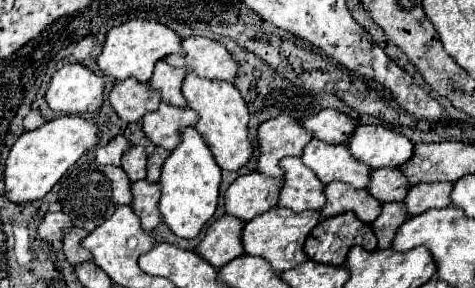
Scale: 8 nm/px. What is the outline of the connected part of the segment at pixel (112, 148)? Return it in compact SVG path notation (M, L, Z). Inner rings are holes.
M116 135L114 139L110 139L104 147L98 147L96 151L96 161L100 161L102 165L120 165L120 157L124 151L130 149L130 143L124 135Z

